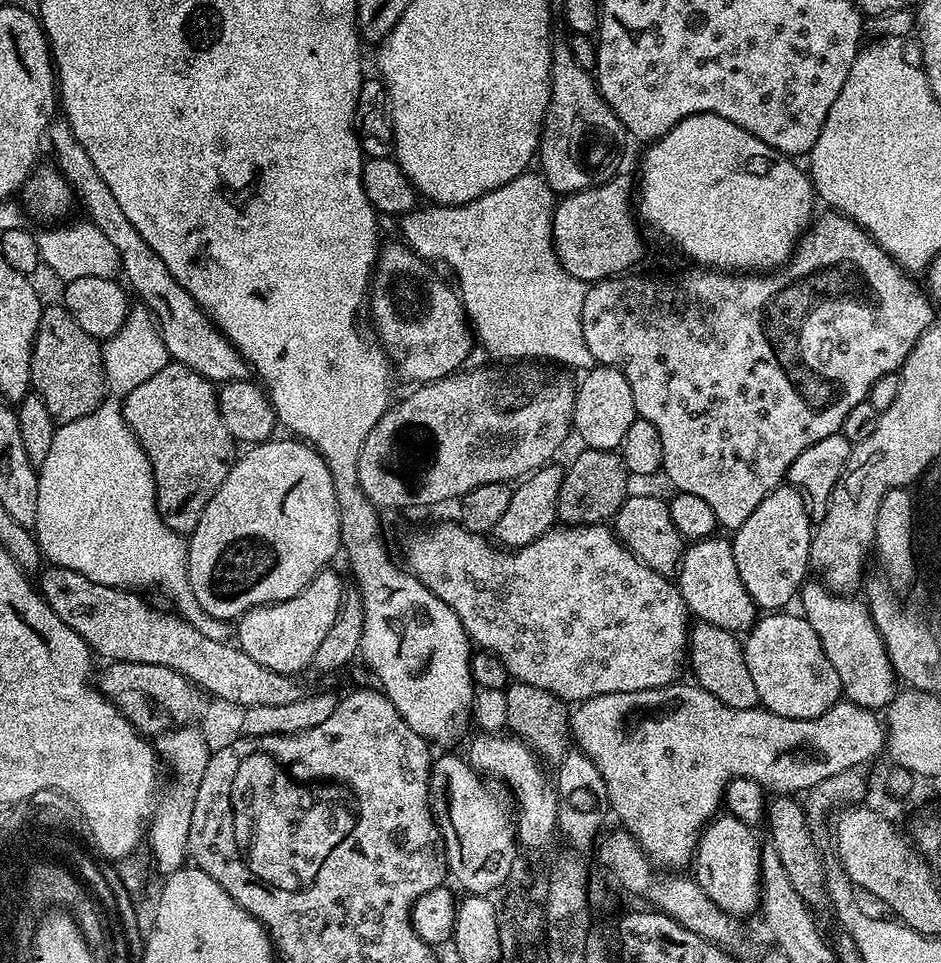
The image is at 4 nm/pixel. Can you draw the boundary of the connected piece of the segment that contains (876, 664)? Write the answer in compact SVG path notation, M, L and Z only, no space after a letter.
M816 582L805 583L798 593L798 604L804 607L801 608L802 614L810 622L810 626L814 626L814 634L818 634L826 658L830 658L830 666L834 666L838 674L841 693L852 704L873 710L884 710L896 696L898 677L887 656L886 646L872 621L867 603L860 601L859 604L852 599L856 598L848 594L829 592L827 588Z

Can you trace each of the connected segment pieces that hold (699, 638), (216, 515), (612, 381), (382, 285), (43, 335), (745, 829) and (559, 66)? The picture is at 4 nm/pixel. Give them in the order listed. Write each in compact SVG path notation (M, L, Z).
M696 622L691 625L688 634L687 663L692 664L695 683L706 689L714 698L718 698L726 706L746 710L760 704L758 689L750 678L750 670L746 666L744 645L738 639L737 633L728 632L713 624Z
M273 438L264 441L263 444L254 444L247 449L248 452L233 460L232 469L226 474L226 482L214 490L214 498L206 502L206 510L202 510L202 518L198 526L187 537L188 542L188 581L192 587L192 600L200 603L200 608L208 616L216 620L239 621L244 613L263 604L277 604L283 600L289 600L299 594L306 585L320 572L329 567L328 564L341 551L339 534L339 508L335 497L334 478L326 466L326 462L320 457L319 452L310 444L305 444L299 438L287 438L279 440Z
M595 366L594 368L585 371L583 373L582 378L584 381L579 381L578 387L576 389L576 406L574 408L574 414L572 415L572 423L574 425L574 432L575 435L580 435L582 439L585 441L583 442L589 448L597 448L598 450L602 451L610 451L619 449L620 444L626 438L626 430L630 430L630 422L634 422L638 419L636 414L636 407L634 406L634 394L630 394L630 382L625 378L623 371L619 367L613 366L613 368L601 368L604 366Z
M404 242L398 244L385 243L376 257L376 271L370 285L370 312L372 308L371 327L374 329L380 345L388 353L395 371L400 372L413 385L428 384L431 380L440 380L444 376L453 375L461 367L460 364L472 352L474 332L465 315L464 303L457 289L447 284L433 265Z
M63 306L45 307L40 314L36 341L32 347L31 387L35 395L46 402L50 418L57 425L69 424L86 414L90 414L106 399L106 381L104 379L104 353L101 341L96 340Z
M727 814L717 815L709 820L708 825L704 827L704 833L700 836L700 841L696 847L694 857L694 879L696 885L728 916L743 918L757 911L760 902L760 853L762 844L756 841L753 825L738 822L738 818Z
M553 43L552 93L538 149L538 168L545 183L553 193L567 194L591 188L617 175L616 151L624 140L624 123L602 98L593 73L574 62L574 54L567 43Z

